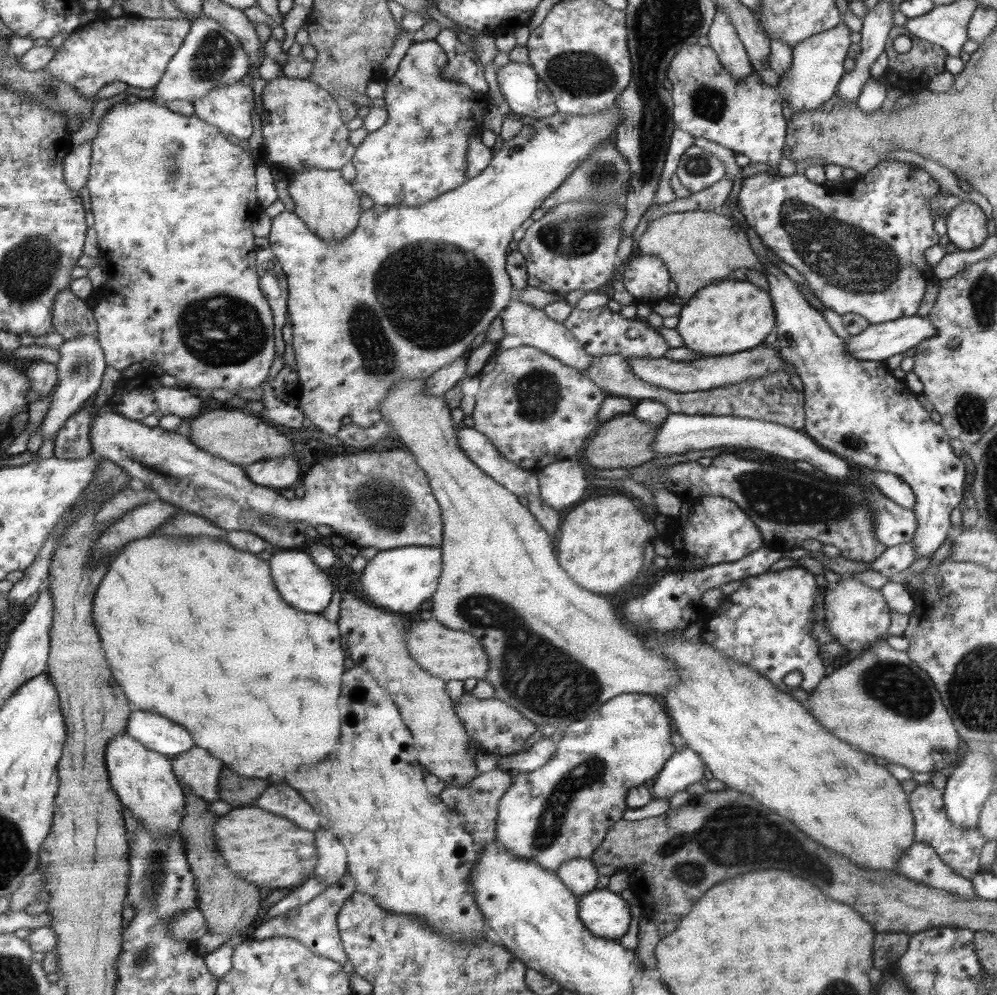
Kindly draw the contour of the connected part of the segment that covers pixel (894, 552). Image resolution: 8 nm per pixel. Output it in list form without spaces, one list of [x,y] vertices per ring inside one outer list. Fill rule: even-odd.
[[[901,542],[895,546],[886,547],[886,549],[869,563],[869,570],[879,572],[881,576],[893,576],[901,570],[906,570],[907,566],[915,560],[915,550],[911,542]]]

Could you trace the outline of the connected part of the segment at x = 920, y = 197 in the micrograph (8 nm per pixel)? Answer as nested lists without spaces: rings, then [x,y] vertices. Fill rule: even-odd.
[[[879,161],[873,169],[869,170],[867,174],[861,176],[853,186],[851,186],[850,193],[837,194],[833,193],[831,188],[824,185],[818,185],[809,181],[803,173],[793,173],[793,175],[777,175],[772,171],[767,173],[755,173],[751,176],[747,175],[740,184],[740,190],[737,196],[736,206],[739,212],[746,220],[746,224],[751,227],[759,236],[761,244],[770,250],[776,258],[785,264],[793,267],[809,285],[809,289],[813,295],[819,299],[824,308],[833,310],[839,316],[853,313],[861,316],[869,325],[879,324],[888,321],[895,321],[899,318],[910,317],[915,315],[915,310],[923,298],[923,290],[927,286],[927,282],[933,279],[931,274],[932,268],[927,266],[924,260],[925,249],[939,244],[941,241],[938,234],[933,228],[931,222],[931,213],[929,213],[929,198],[935,194],[939,189],[937,181],[923,168],[915,166],[915,164],[905,164],[905,162]]]

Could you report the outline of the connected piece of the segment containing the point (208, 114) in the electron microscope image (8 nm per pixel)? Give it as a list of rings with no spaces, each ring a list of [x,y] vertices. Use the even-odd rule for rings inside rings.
[[[242,79],[235,80],[233,84],[215,86],[191,104],[197,118],[218,127],[224,133],[233,134],[248,150],[246,143],[251,136],[250,112],[255,108],[251,85],[243,83]]]

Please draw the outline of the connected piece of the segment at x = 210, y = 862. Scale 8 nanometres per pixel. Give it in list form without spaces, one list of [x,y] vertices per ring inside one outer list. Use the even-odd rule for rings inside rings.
[[[182,783],[179,786],[183,789],[186,798],[184,818],[179,826],[178,832],[186,839],[184,852],[186,854],[187,866],[190,867],[190,874],[194,876],[197,889],[197,909],[200,916],[205,920],[206,928],[213,934],[227,934],[230,939],[239,938],[249,924],[257,920],[259,910],[259,892],[257,886],[251,882],[239,879],[233,871],[227,868],[223,856],[215,848],[215,821],[219,816],[211,814],[202,798],[191,792],[191,788],[185,787]]]

